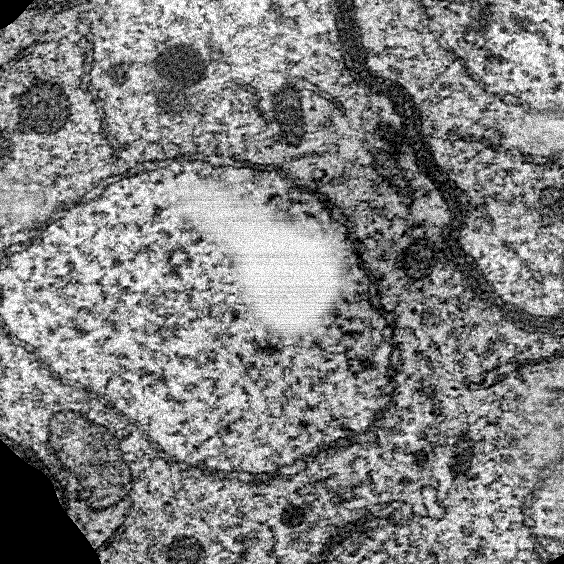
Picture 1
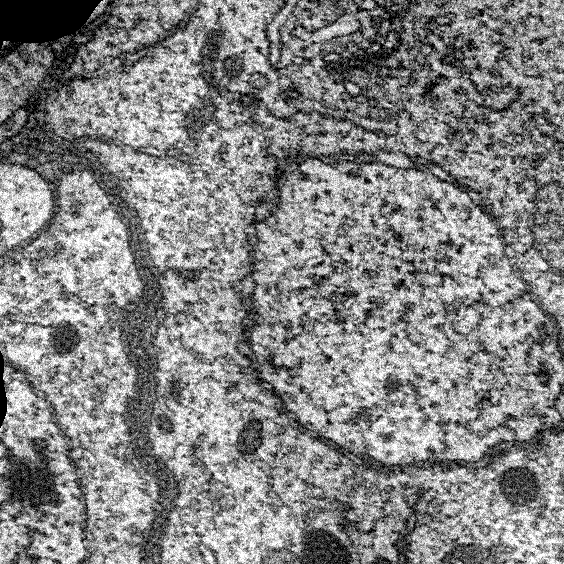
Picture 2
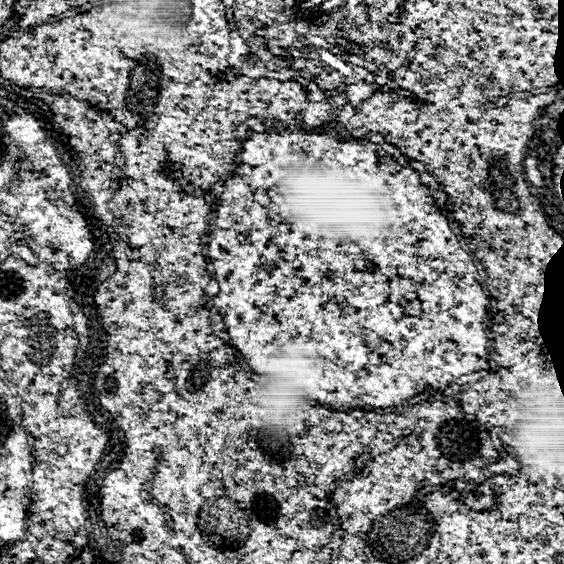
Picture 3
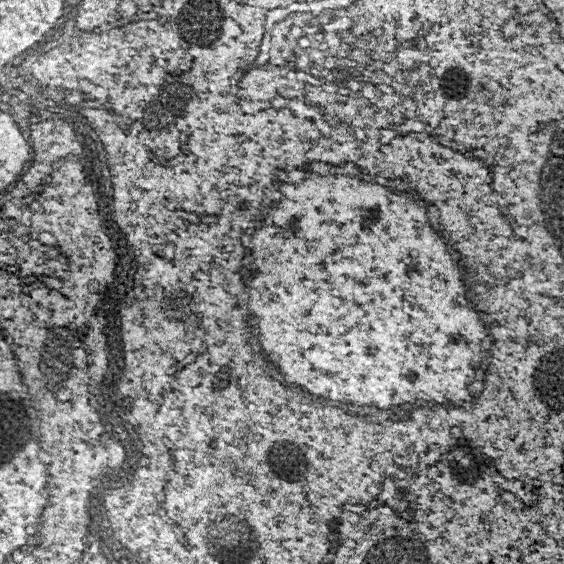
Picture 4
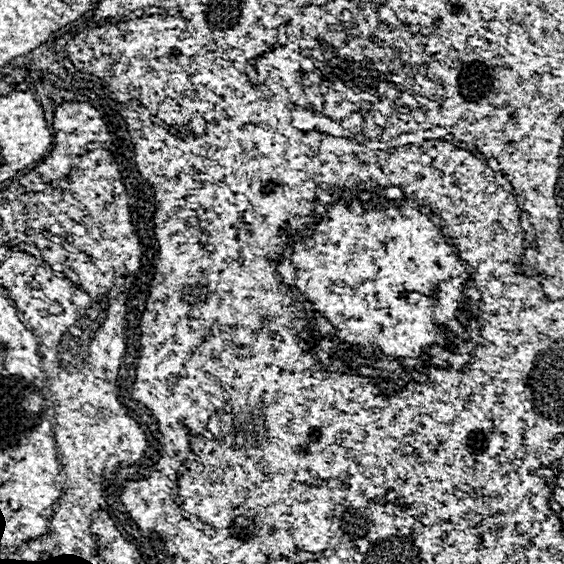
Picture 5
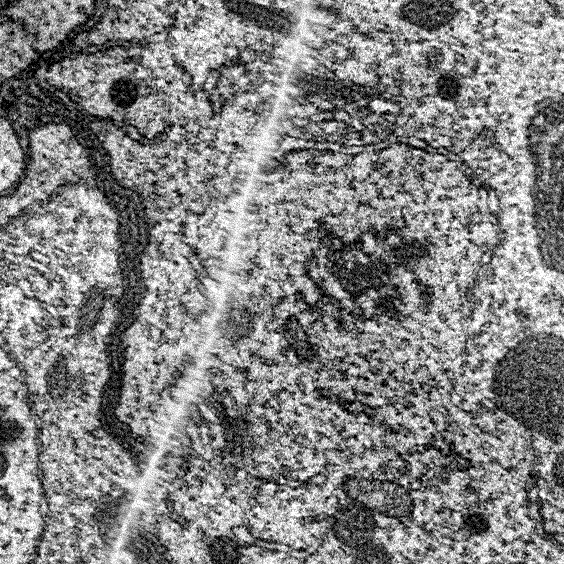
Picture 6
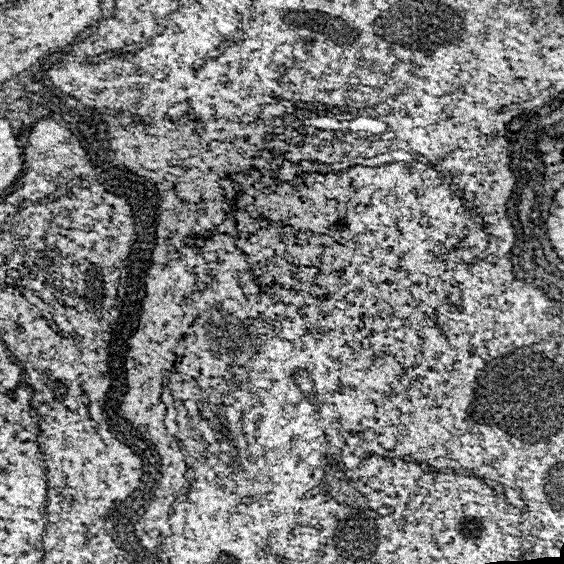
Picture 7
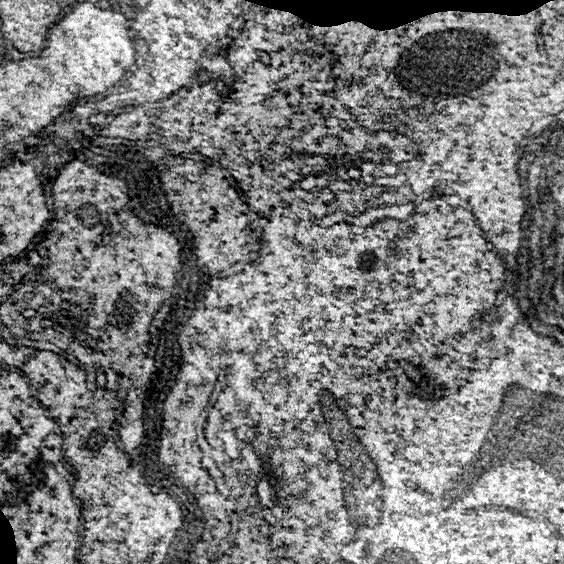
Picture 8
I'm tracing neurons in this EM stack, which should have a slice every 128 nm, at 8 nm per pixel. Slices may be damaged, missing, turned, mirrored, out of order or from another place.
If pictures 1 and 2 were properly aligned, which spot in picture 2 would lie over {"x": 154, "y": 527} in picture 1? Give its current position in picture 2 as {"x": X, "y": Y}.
{"x": 532, "y": 140}

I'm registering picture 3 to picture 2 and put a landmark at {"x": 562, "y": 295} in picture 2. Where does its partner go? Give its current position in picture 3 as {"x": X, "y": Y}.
{"x": 507, "y": 251}

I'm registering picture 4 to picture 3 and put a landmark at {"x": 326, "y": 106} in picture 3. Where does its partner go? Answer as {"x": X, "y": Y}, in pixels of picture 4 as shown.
{"x": 355, "y": 127}

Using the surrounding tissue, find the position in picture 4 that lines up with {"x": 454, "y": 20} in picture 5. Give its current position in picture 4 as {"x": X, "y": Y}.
{"x": 428, "y": 27}

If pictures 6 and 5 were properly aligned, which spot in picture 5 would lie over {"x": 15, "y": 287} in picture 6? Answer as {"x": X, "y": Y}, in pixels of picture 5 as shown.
{"x": 37, "y": 261}

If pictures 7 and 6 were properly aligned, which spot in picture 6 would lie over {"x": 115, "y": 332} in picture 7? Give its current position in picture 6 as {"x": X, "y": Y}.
{"x": 116, "y": 333}

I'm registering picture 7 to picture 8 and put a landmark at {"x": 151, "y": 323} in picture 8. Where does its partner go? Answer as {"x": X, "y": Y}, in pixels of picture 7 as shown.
{"x": 122, "y": 278}

